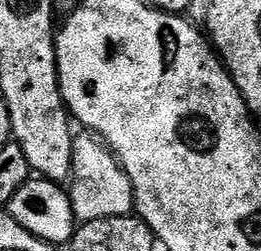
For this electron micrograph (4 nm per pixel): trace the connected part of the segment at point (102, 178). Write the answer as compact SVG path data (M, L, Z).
M92 134L81 135L73 141L73 171L67 188L73 213L81 222L98 220L104 216L130 215L135 208L133 188L129 185L129 179L125 177L117 157L98 137Z

